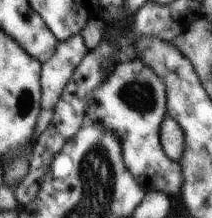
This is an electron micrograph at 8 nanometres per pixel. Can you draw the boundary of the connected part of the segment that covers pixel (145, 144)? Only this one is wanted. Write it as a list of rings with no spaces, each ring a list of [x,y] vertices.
[[[125,59],[108,73],[89,99],[87,121],[100,124],[119,137],[126,169],[145,193],[162,191],[166,195],[178,195],[183,175],[181,165],[170,159],[161,146],[159,129],[167,116],[167,96],[164,82],[155,71],[138,59]]]

